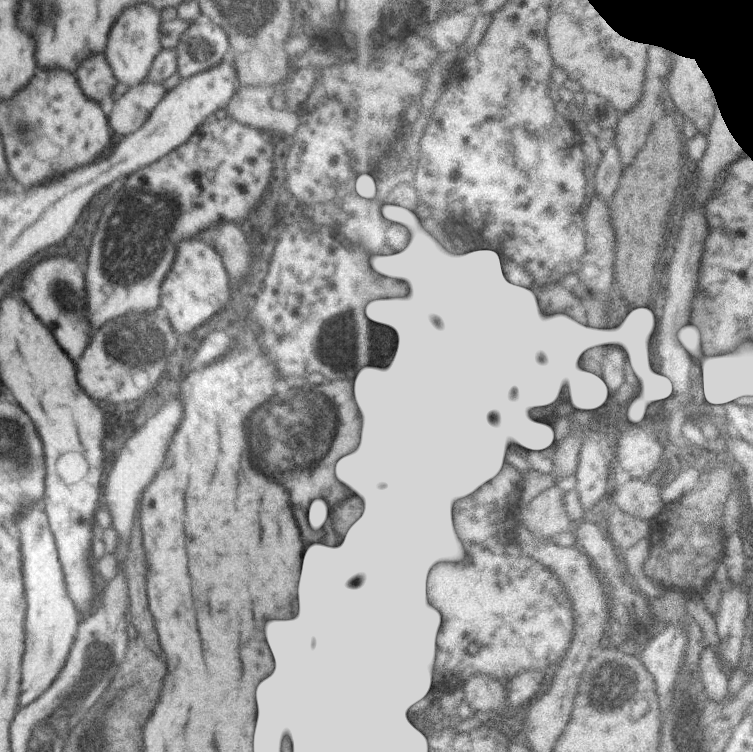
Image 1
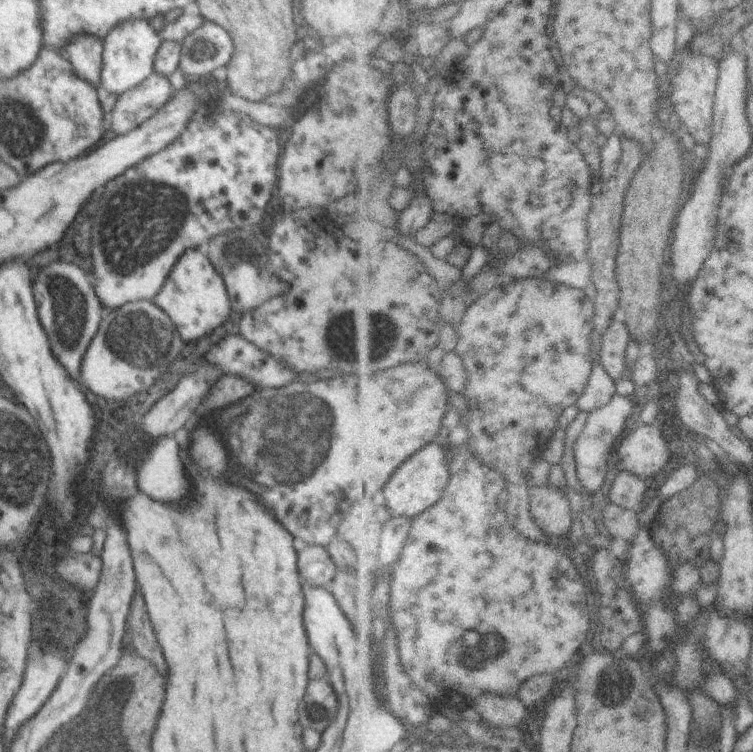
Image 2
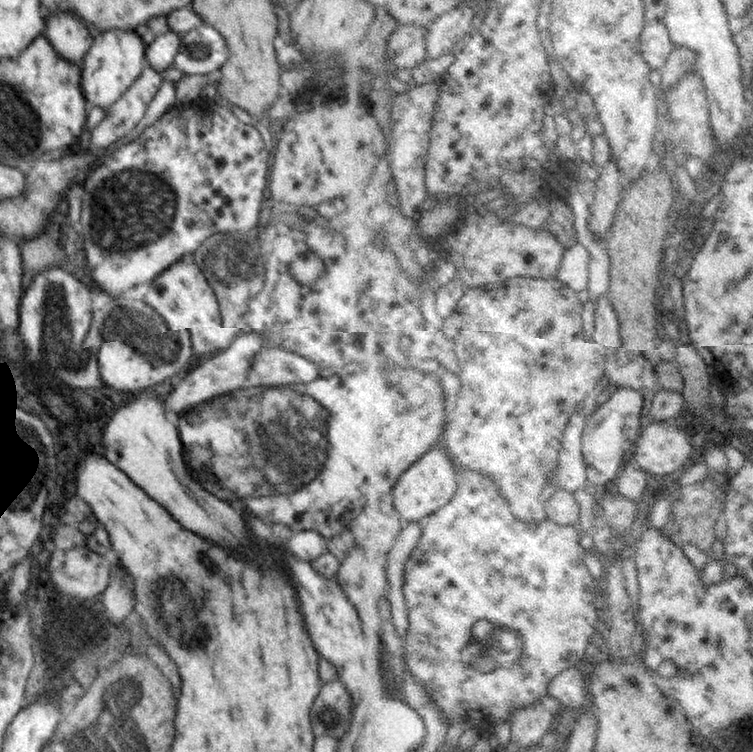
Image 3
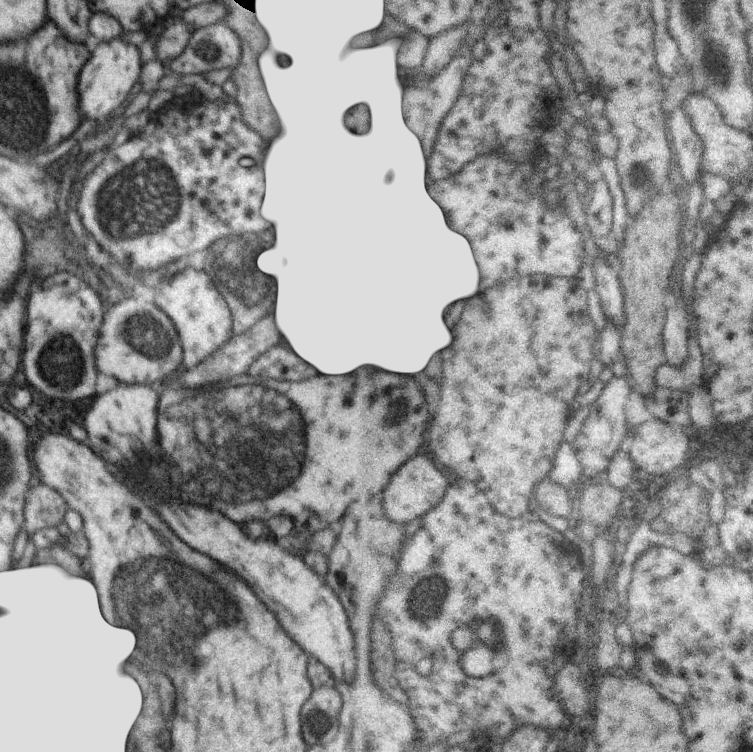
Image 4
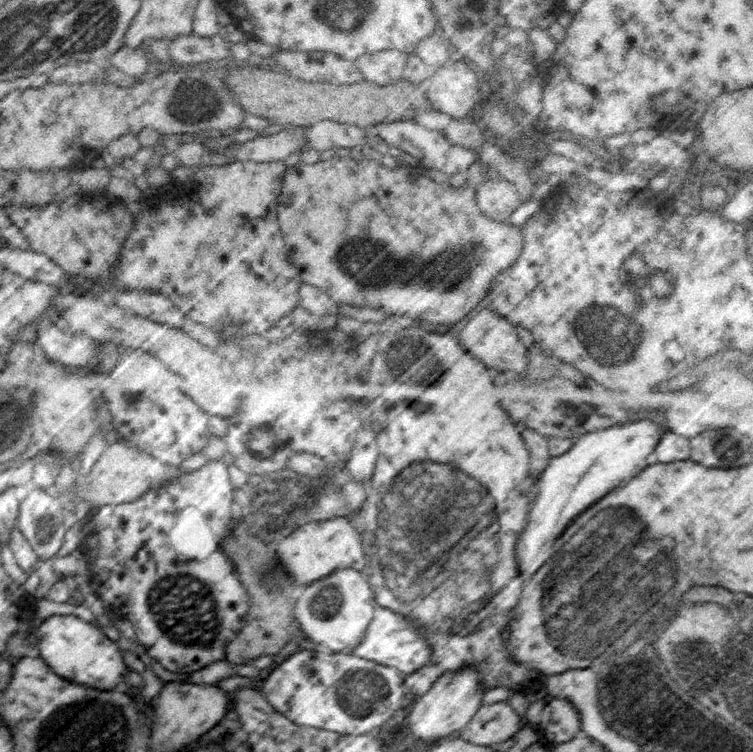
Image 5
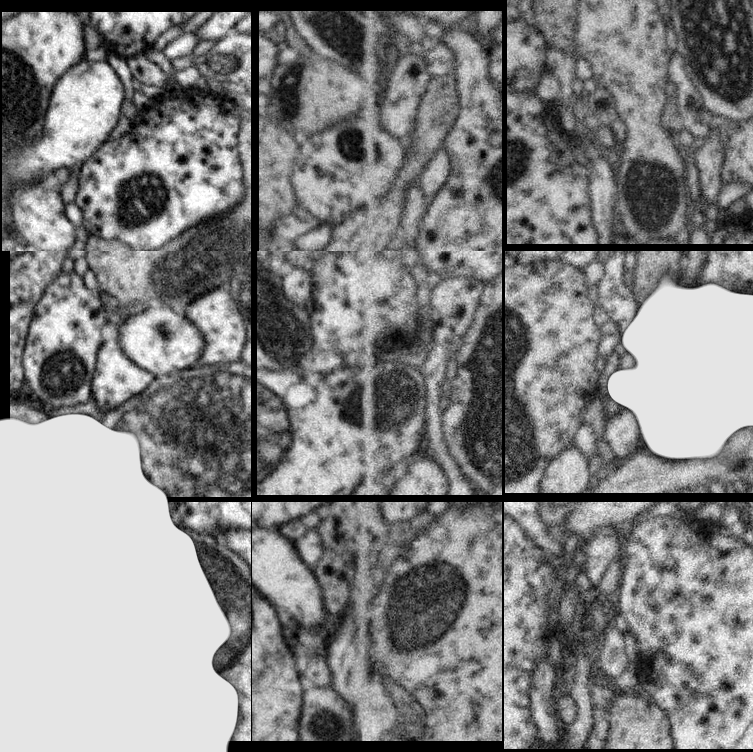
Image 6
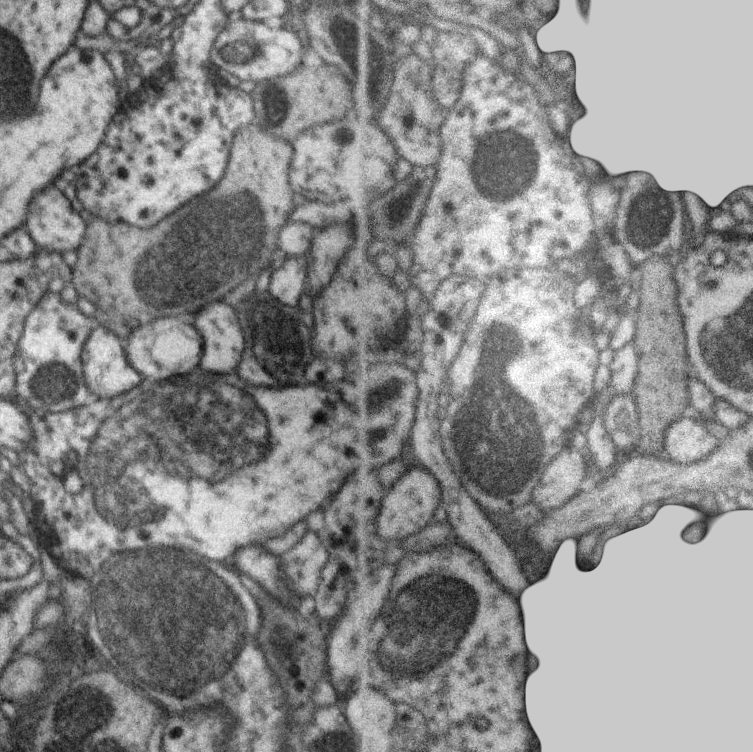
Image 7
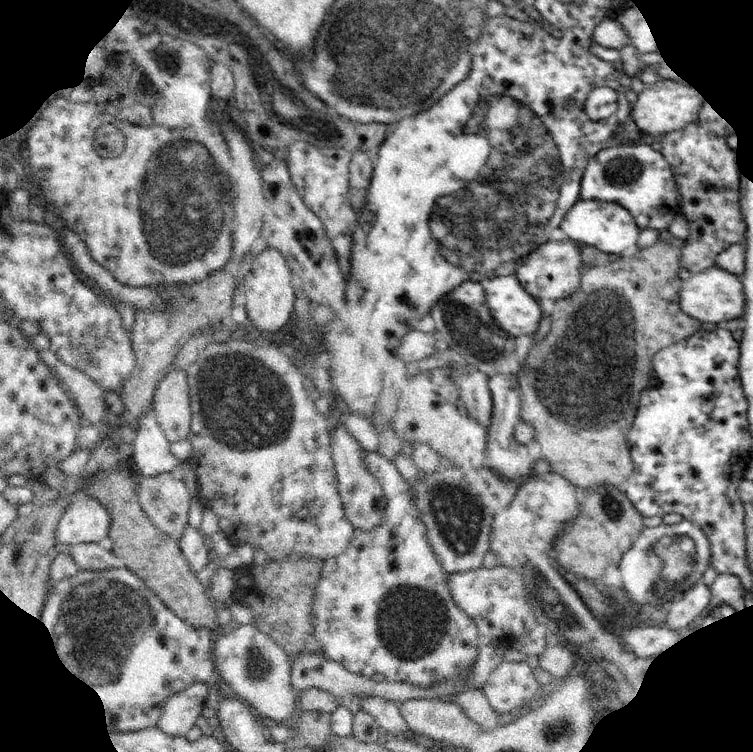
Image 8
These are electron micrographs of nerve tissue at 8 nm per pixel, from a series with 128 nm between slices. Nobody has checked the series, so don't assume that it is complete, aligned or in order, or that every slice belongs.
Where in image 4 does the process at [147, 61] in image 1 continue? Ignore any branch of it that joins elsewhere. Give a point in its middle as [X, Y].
[113, 71]

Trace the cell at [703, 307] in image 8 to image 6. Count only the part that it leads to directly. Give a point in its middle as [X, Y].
[38, 214]

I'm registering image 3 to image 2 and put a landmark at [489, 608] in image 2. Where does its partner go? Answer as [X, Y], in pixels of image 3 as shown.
[498, 607]

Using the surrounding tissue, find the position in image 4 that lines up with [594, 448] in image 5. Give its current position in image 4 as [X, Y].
[311, 596]

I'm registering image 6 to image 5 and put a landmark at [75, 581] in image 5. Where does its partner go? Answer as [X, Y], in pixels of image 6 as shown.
[163, 93]

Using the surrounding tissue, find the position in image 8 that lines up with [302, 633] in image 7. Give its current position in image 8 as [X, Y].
[276, 128]

